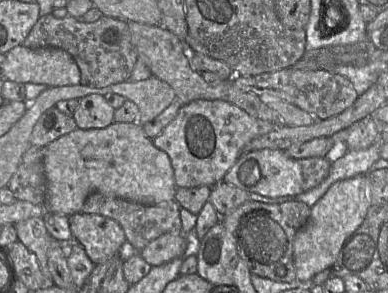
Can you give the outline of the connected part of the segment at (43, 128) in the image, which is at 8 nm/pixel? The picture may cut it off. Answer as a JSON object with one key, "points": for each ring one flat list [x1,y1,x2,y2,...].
{"points":[[55,106,38,119,33,128,30,142,34,146,45,147,75,129,77,129,77,125,73,117,65,115]]}

